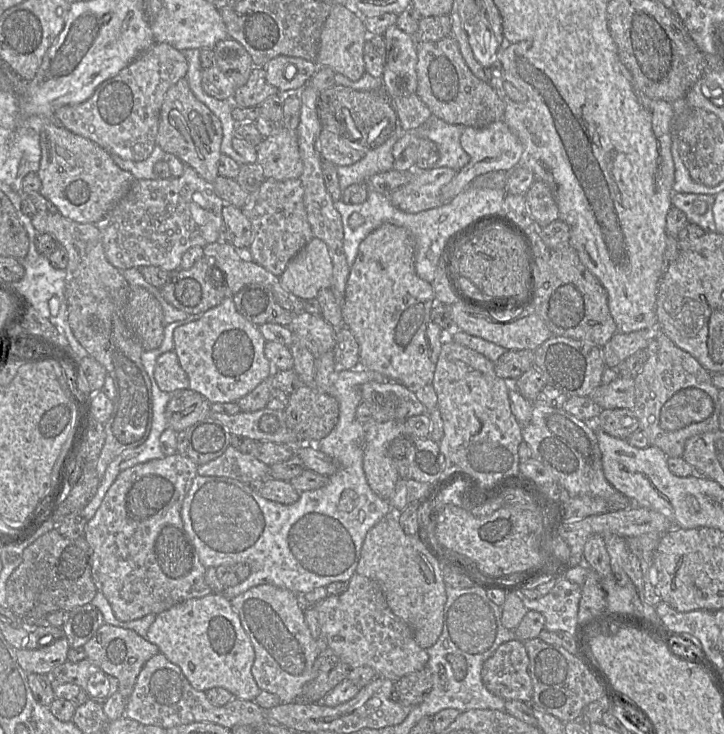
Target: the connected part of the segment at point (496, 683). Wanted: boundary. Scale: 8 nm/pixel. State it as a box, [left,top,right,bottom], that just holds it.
[481,640,533,703]

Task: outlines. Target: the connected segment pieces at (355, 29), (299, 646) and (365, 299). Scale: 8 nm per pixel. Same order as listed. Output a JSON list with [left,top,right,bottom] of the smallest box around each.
[[316,5,368,81],[230,584,320,703],[342,223,446,392]]

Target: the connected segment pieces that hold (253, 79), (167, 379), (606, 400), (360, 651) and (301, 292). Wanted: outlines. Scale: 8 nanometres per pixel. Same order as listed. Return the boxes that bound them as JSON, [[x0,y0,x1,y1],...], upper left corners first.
[[232,67,278,107],[154,350,189,394],[588,376,635,409],[315,573,427,682],[280,237,333,299]]

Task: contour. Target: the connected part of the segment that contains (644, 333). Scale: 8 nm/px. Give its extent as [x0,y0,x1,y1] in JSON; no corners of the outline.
[601,323,662,368]

